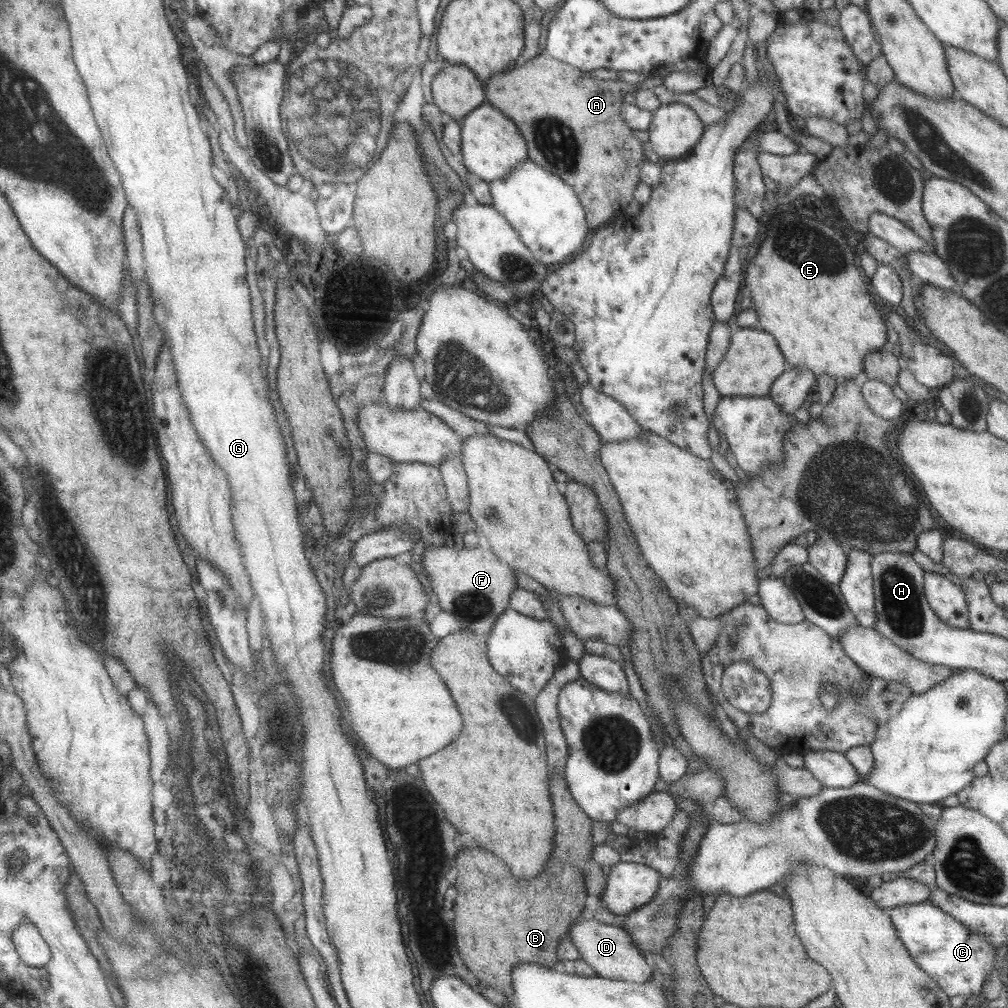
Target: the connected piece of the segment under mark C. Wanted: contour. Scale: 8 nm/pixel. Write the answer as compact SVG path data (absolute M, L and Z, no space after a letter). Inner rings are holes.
M925 901L891 907L888 915L907 952L945 995L979 997L983 982L992 969L995 946L983 940L980 934L968 931L940 908Z

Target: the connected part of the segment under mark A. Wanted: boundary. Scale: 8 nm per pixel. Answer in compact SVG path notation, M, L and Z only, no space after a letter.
M545 53L528 60L521 66L516 65L513 68L509 67L507 70L493 75L484 85L484 89L486 92L486 101L494 104L495 108L504 112L519 127L519 132L527 141L530 159L537 161L537 164L549 169L549 172L560 176L575 189L580 204L584 207L584 215L587 217L589 230L595 230L599 226L607 224L609 219L613 218L613 216L623 216L622 210L629 200L631 200L631 193L633 192L635 185L640 181L638 179L640 166L647 161L643 155L641 142L635 136L631 135L633 130L629 128L620 117L620 106L628 101L630 94L635 91L635 84L627 84L626 82L615 80L595 79L589 75L589 72L582 71L576 66L557 60L554 56L551 57L549 54Z

